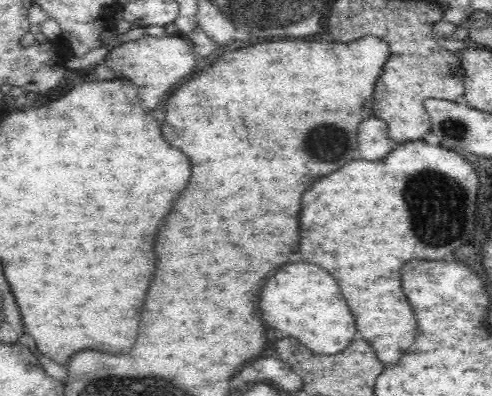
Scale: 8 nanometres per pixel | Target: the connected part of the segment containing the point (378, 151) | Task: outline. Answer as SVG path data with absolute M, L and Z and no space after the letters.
M373 115L363 121L358 131L361 159L377 161L385 157L396 144L390 141L386 121Z

